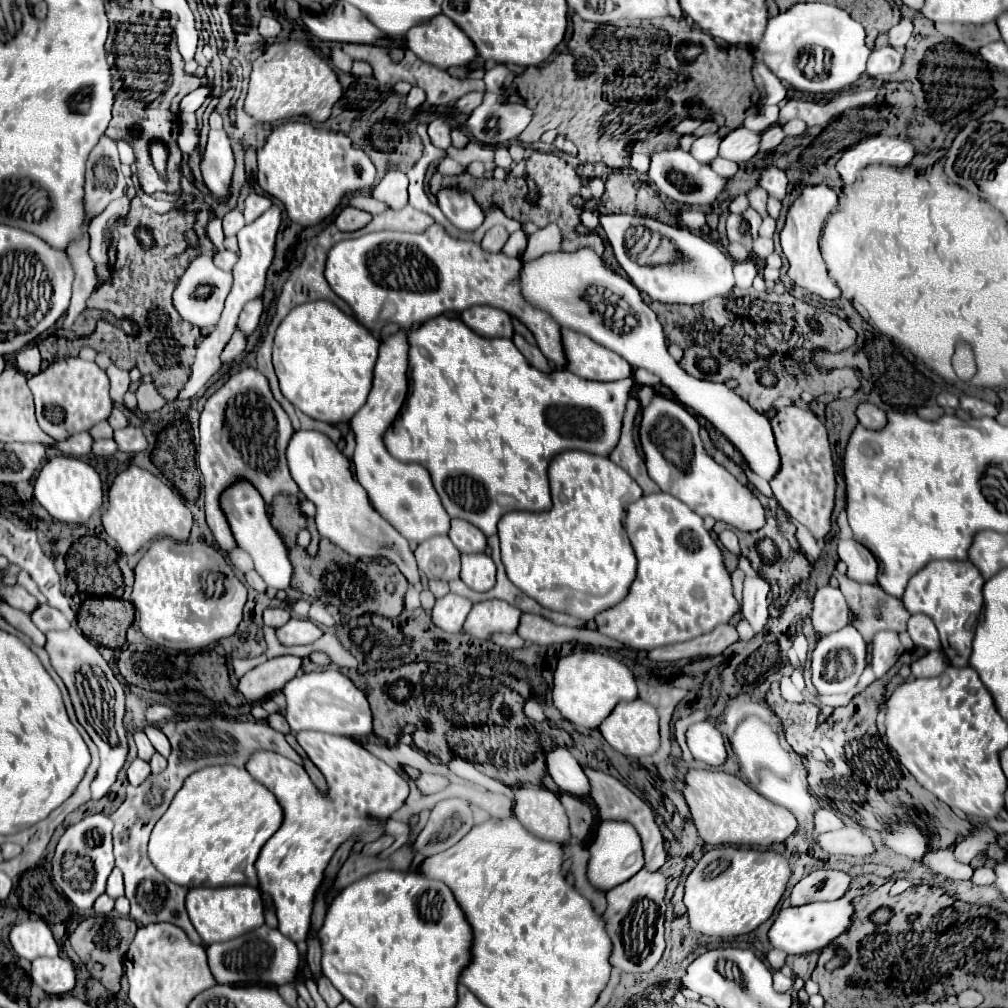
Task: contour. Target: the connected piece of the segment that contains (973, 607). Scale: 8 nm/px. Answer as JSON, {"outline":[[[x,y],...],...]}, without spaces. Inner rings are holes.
{"outline":[[[931,561],[925,569],[921,569],[921,573],[909,579],[903,593],[903,605],[909,613],[921,613],[933,619],[941,635],[941,649],[955,667],[967,665],[971,655],[975,623],[983,609],[983,585],[985,579],[979,569],[971,565],[971,561]]]}

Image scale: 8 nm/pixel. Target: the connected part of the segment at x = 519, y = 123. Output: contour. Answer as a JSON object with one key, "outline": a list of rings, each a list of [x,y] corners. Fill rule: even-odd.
{"outline":[[[485,93],[483,103],[469,115],[471,135],[485,145],[507,145],[529,125],[531,111],[525,105],[509,103],[501,95]]]}

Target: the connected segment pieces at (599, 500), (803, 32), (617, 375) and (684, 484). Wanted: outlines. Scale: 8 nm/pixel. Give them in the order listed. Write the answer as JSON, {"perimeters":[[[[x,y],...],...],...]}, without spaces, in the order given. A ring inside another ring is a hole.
{"perimeters":[[[[563,451],[549,463],[549,481],[553,507],[545,513],[531,511],[509,511],[499,521],[501,539],[501,561],[505,565],[507,577],[525,595],[535,599],[539,605],[571,615],[583,623],[593,621],[593,617],[619,601],[629,593],[635,581],[635,553],[631,541],[623,529],[625,505],[633,495],[643,495],[637,481],[615,465],[609,457],[589,455],[585,451]]],[[[797,3],[785,13],[779,13],[777,17],[769,19],[765,37],[761,45],[757,45],[757,51],[753,55],[765,65],[769,65],[769,69],[789,87],[799,91],[809,91],[809,93],[823,93],[823,91],[839,91],[857,83],[857,79],[865,71],[869,53],[871,51],[865,45],[863,25],[851,19],[847,11],[825,3]],[[807,45],[821,45],[827,51],[831,51],[831,69],[827,79],[807,79],[797,69],[799,51]]],[[[561,329],[561,333],[565,353],[569,353],[569,371],[575,375],[593,381],[617,381],[633,375],[633,367],[621,355],[569,329]]],[[[655,397],[649,407],[643,407],[641,447],[649,477],[661,491],[677,497],[701,517],[711,515],[717,521],[725,521],[741,531],[761,529],[765,525],[765,513],[759,499],[707,455],[699,429],[701,425],[697,417],[677,401]]]]}

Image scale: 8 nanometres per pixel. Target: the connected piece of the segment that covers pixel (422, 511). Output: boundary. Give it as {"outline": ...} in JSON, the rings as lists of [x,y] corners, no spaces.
{"outline":[[[399,331],[381,341],[379,359],[375,365],[373,389],[369,393],[365,407],[361,407],[361,411],[351,419],[351,427],[357,439],[353,465],[355,465],[355,475],[359,483],[365,487],[375,511],[379,511],[381,517],[385,517],[401,535],[405,535],[409,543],[419,545],[421,541],[427,541],[431,537],[447,535],[451,519],[445,513],[445,507],[441,505],[441,499],[431,483],[427,469],[417,463],[397,461],[387,453],[383,445],[383,433],[393,423],[395,415],[399,413],[407,397],[409,389],[407,369],[409,369],[409,339],[407,331]]]}

